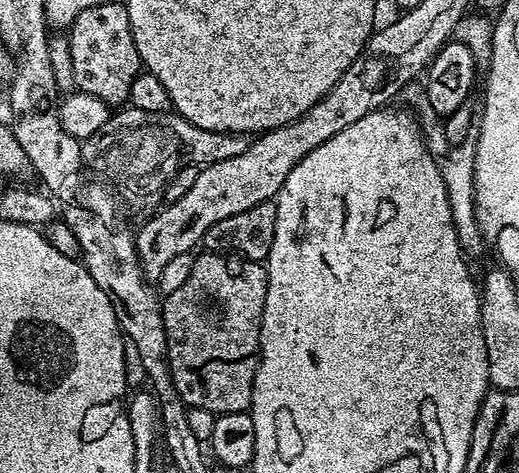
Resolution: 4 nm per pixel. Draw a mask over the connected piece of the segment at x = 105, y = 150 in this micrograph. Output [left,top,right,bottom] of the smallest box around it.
[94,106,249,208]

